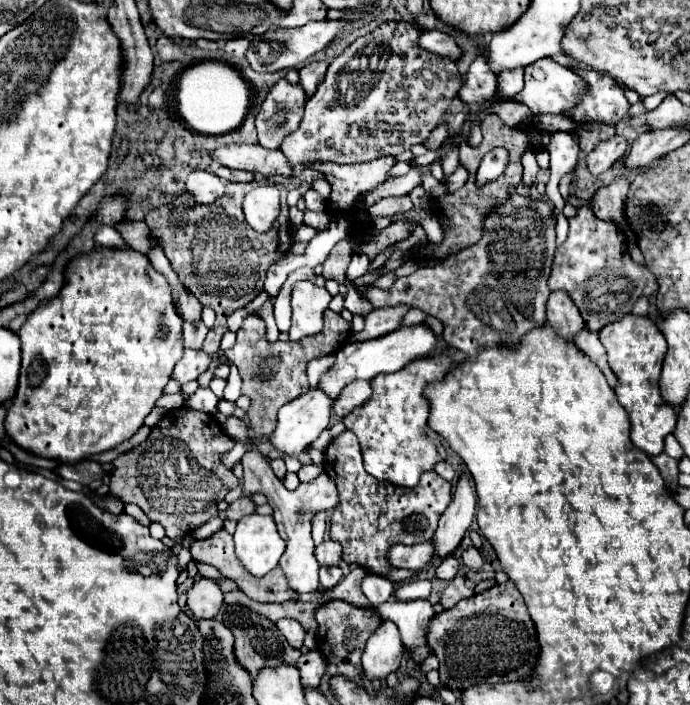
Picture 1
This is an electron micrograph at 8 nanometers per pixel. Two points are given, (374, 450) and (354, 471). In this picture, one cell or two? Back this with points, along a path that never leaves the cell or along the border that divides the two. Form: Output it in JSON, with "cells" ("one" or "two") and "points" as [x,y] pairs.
{"cells":"two","points":[[347,429],[356,434],[361,446],[366,472],[376,478],[376,480],[412,489],[418,485],[420,476],[424,472],[434,471]]}

